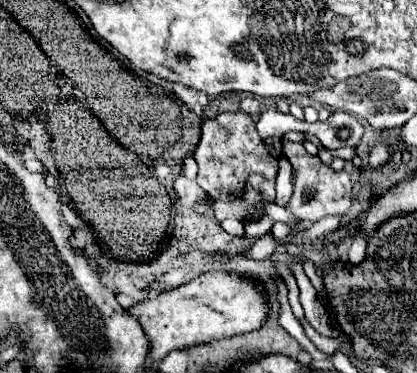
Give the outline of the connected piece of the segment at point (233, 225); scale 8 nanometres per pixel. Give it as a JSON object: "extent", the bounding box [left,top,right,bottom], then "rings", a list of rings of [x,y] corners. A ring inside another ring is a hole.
{"extent":[221,219,244,236],"rings":[[[226,219],[221,222],[221,225],[223,229],[231,235],[241,236],[244,234],[244,223],[242,223],[242,221]]]}

